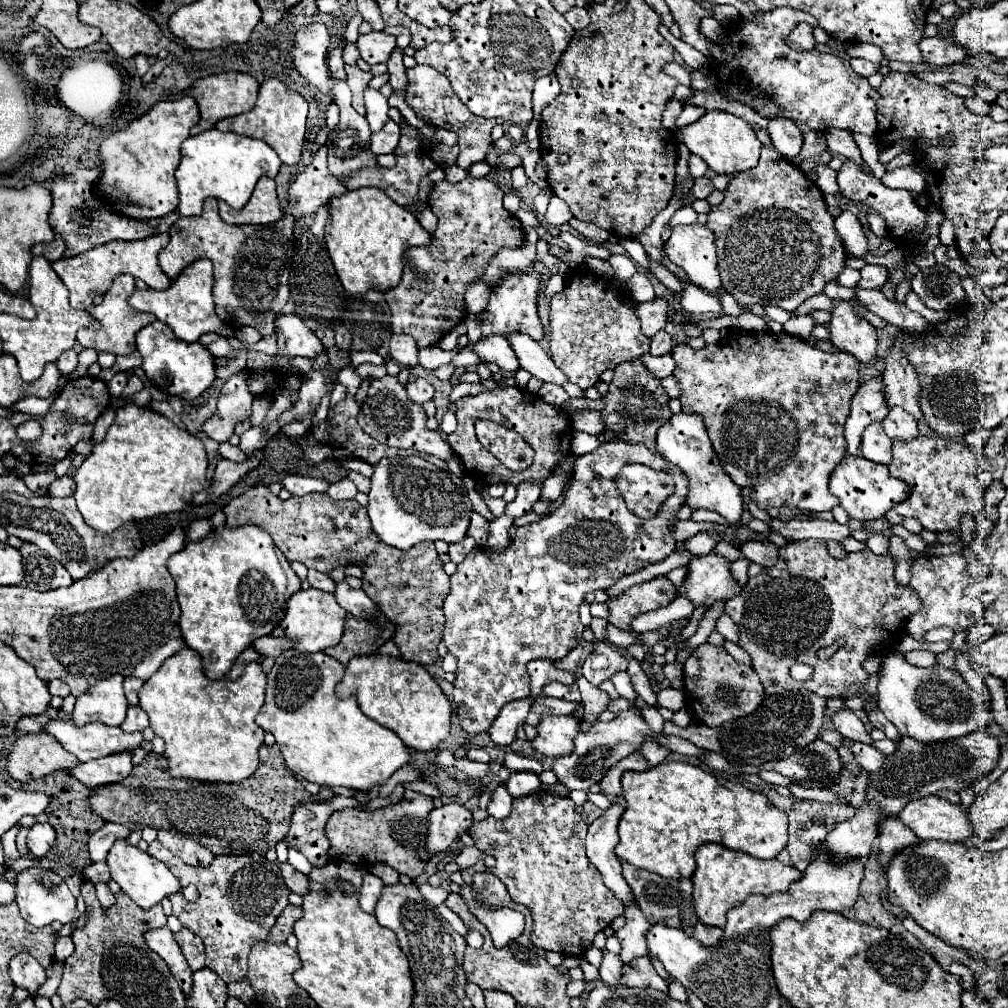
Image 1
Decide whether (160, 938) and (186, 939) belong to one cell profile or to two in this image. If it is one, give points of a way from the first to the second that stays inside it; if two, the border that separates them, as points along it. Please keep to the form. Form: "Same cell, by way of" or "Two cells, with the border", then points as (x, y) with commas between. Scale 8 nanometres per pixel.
Two cells, with the border (175, 934), (176, 941), (193, 972)

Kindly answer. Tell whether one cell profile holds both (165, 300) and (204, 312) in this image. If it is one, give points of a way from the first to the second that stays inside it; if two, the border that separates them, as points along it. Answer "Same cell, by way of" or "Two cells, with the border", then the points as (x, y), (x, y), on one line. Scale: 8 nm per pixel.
Same cell, by way of (191, 316)

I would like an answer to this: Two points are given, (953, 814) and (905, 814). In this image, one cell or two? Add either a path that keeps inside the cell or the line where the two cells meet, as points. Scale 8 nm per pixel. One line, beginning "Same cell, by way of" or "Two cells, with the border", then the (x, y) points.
Same cell, by way of (937, 809), (908, 811)

